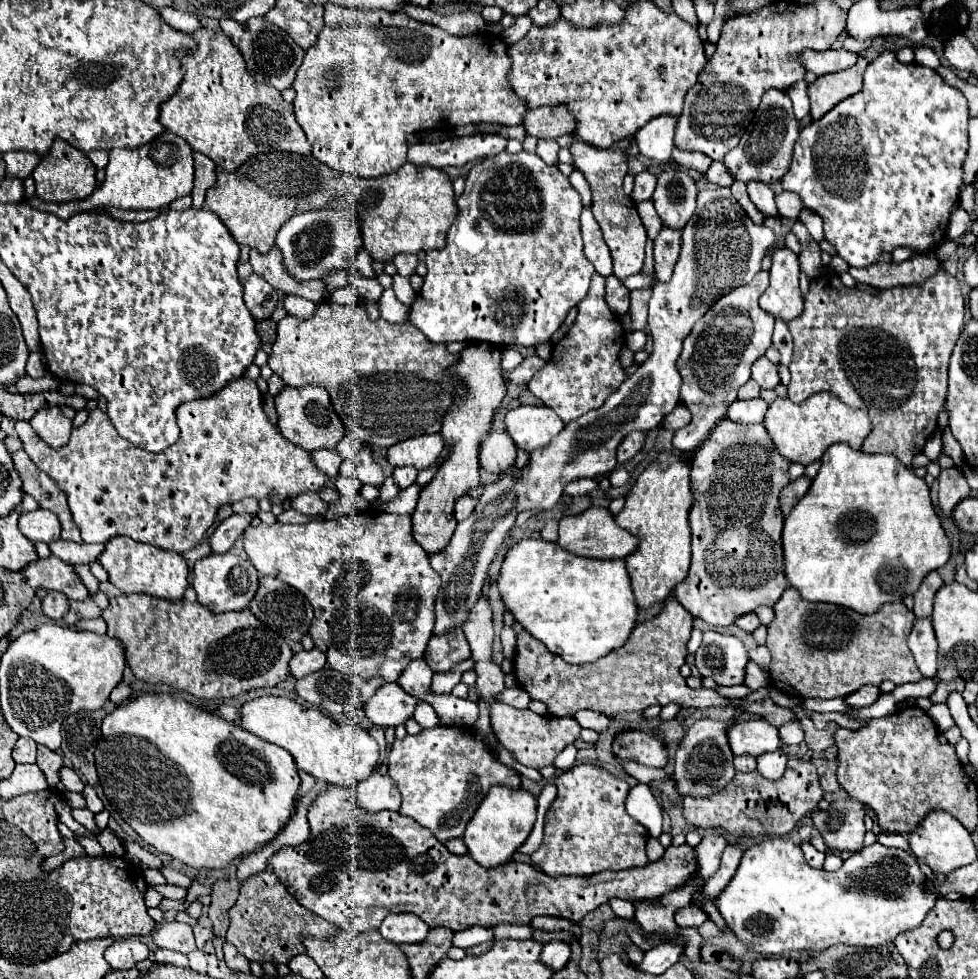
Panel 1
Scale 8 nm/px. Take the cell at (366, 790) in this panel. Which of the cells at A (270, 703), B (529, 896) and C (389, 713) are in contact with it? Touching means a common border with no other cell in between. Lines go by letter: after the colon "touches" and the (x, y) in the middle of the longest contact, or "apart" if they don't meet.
A: touches (366, 777)
B: touches (367, 810)
C: apart

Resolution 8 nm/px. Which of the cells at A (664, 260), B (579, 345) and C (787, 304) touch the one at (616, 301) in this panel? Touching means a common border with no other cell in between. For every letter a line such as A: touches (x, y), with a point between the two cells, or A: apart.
A: apart
B: touches (606, 301)
C: apart

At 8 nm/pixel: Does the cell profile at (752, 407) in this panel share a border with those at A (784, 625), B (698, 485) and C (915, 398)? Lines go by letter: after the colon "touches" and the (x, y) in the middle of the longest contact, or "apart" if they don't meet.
A: apart
B: touches (741, 423)
C: apart

